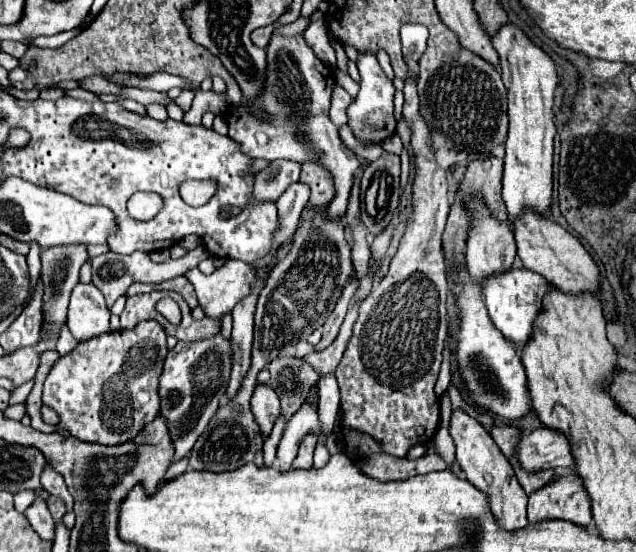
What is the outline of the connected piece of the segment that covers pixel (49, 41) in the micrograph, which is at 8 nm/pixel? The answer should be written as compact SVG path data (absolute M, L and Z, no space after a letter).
M72 29L71 31L62 32L54 36L38 37L32 41L31 45L34 45L35 47L40 47L40 48L55 49L64 45L64 43L76 37L76 35L78 35L77 31L73 31Z

